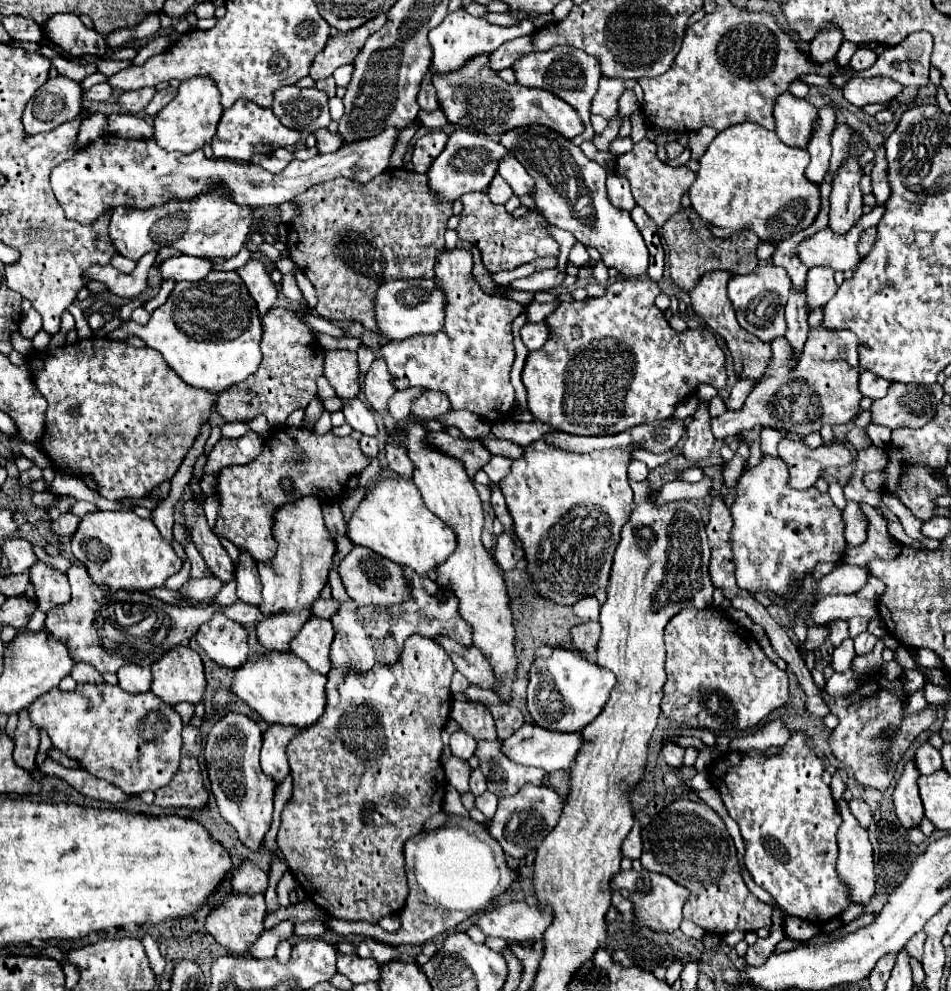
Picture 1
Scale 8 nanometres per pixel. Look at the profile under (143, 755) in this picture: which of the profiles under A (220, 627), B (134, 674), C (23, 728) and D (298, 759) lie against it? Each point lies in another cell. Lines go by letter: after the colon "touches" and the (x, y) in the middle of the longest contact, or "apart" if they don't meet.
A: apart
B: touches (131, 692)
C: touches (31, 720)
D: apart

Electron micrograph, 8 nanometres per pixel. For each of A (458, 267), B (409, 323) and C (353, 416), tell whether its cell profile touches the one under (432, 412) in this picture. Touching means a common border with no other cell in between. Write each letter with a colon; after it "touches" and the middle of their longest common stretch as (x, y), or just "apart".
A: touches (442, 393)
B: apart
C: apart

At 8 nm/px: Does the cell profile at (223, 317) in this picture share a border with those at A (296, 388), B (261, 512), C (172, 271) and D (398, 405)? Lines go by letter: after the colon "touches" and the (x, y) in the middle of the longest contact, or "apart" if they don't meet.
A: touches (258, 365)
B: apart
C: touches (195, 281)
D: apart

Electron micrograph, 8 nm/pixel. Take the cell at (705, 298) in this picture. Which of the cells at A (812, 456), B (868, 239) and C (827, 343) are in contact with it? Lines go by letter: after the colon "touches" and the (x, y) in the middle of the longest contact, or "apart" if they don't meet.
A: apart
B: apart
C: touches (768, 363)

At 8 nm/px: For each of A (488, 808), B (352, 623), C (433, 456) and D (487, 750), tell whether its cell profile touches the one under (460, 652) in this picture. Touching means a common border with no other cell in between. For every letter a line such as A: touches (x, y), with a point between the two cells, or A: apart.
A: apart
B: touches (454, 640)
C: touches (488, 662)
D: apart

